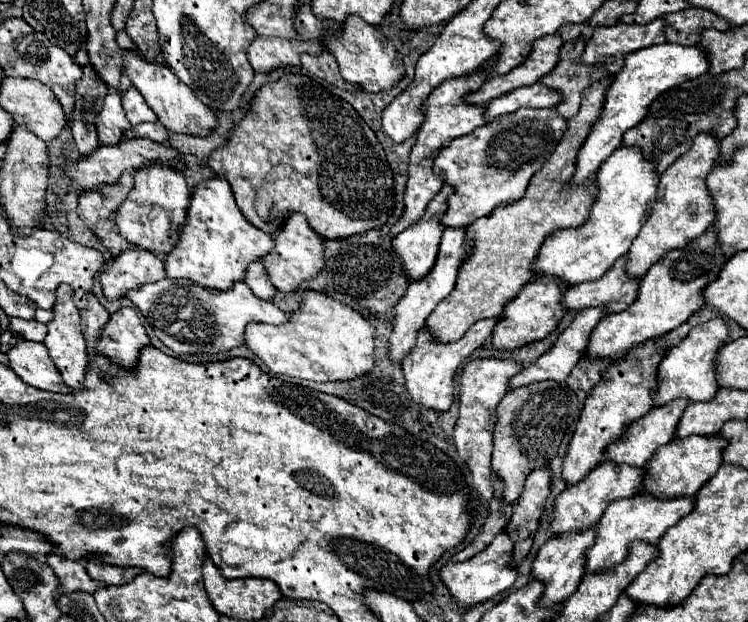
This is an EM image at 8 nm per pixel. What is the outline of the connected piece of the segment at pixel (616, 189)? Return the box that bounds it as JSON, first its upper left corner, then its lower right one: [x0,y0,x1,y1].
[536,146,660,286]

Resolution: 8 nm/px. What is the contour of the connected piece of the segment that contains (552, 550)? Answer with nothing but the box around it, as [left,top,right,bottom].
[532,526,596,606]

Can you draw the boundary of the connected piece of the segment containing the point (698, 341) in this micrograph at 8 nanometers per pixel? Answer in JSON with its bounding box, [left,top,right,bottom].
[654,318,728,404]

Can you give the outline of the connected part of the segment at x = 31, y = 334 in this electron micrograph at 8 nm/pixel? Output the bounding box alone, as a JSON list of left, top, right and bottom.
[10,318,46,342]

